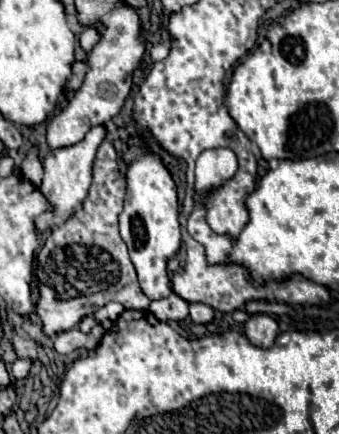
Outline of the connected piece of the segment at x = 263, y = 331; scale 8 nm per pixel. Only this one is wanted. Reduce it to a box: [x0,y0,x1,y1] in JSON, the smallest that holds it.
[244,314,278,348]

